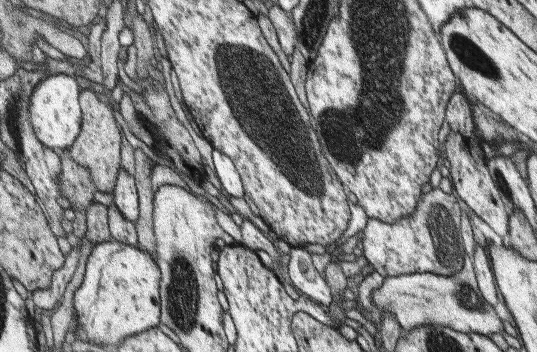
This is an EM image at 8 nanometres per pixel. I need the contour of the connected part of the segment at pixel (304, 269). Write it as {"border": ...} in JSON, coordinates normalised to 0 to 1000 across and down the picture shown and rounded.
{"border":[[[564,699],[542,705],[534,759],[544,810],[557,832],[575,841],[603,869],[620,861],[616,815],[609,810],[601,781],[587,764],[579,719],[570,713]]]}

